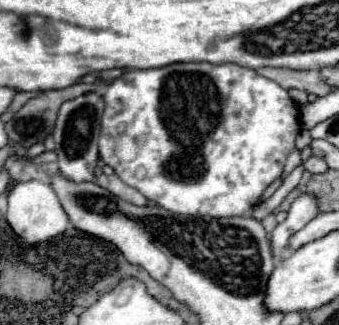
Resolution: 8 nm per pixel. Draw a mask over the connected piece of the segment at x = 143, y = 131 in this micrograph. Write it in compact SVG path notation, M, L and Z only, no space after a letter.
M174 63L160 69L132 69L126 71L122 77L114 79L104 93L104 113L102 113L102 133L98 139L98 155L100 159L114 169L114 173L130 187L138 189L148 201L160 205L166 211L178 213L178 215L192 215L192 217L234 217L248 213L262 197L264 189L284 173L284 163L288 153L296 147L296 137L300 133L300 121L298 121L298 107L290 99L288 91L282 89L278 83L258 75L254 69L236 65L236 63Z

